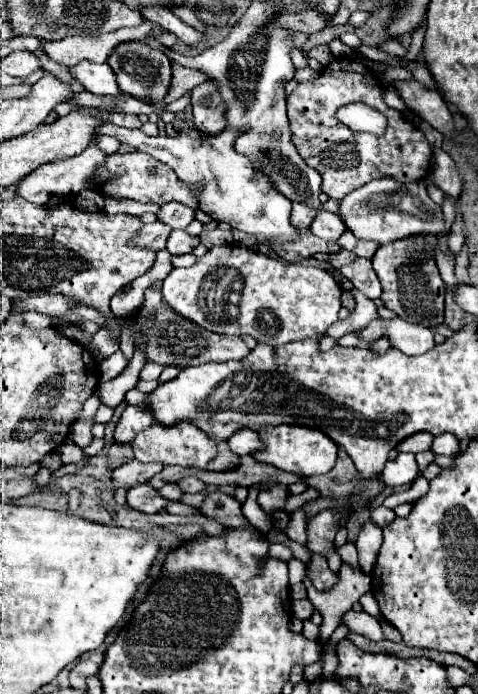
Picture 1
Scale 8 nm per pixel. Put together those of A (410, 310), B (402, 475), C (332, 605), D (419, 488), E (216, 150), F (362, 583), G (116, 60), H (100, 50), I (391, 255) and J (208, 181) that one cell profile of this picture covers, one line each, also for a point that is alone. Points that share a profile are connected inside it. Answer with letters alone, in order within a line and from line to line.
A I
B
C F
D
E J
G
H

